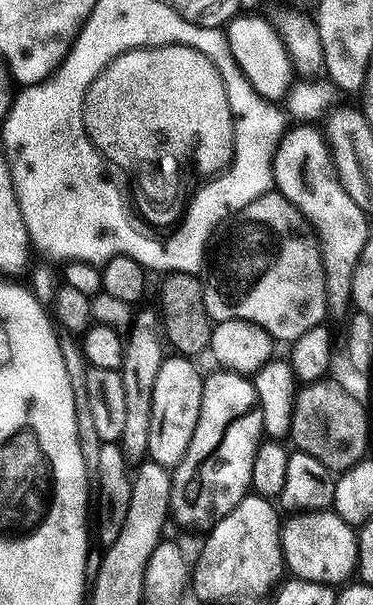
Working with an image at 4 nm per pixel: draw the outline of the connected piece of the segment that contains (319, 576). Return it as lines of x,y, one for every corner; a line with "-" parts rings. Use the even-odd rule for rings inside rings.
329,508
292,512
287,517
283,519
280,528
280,547
289,575
302,580
324,582
327,586
336,588
347,583
351,579
348,577
356,574
357,531
336,515
335,510

